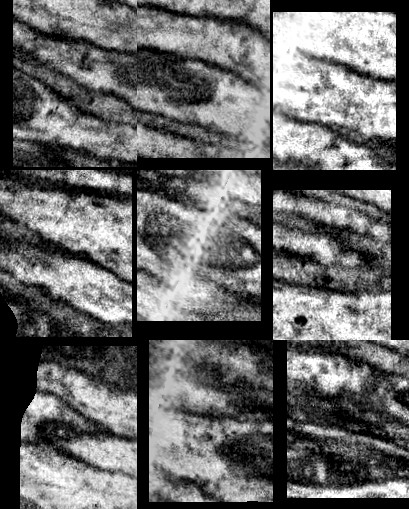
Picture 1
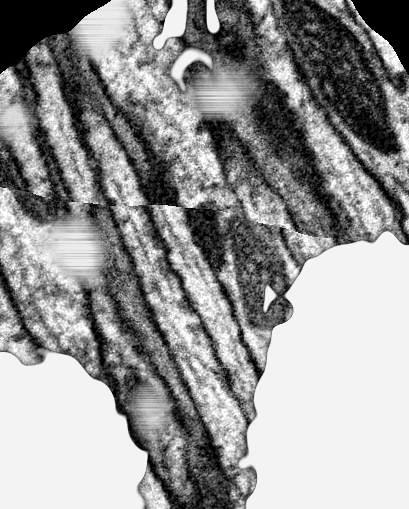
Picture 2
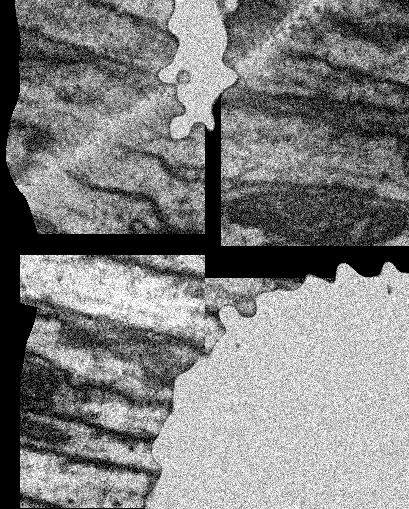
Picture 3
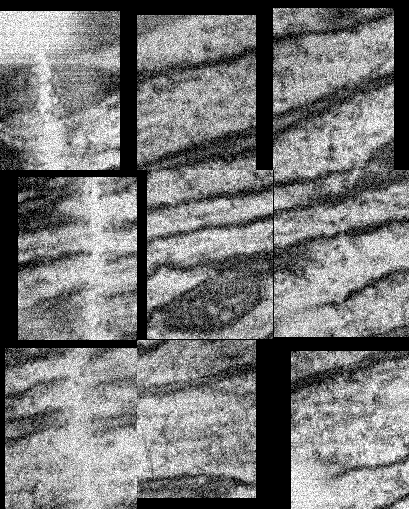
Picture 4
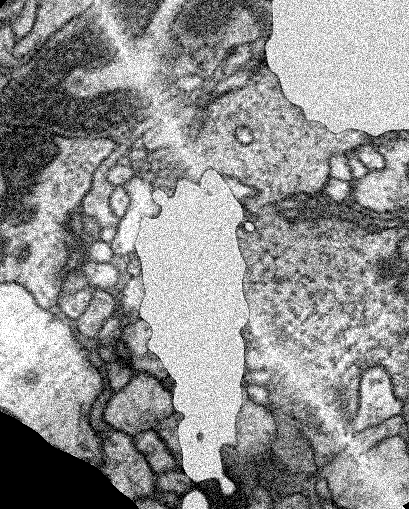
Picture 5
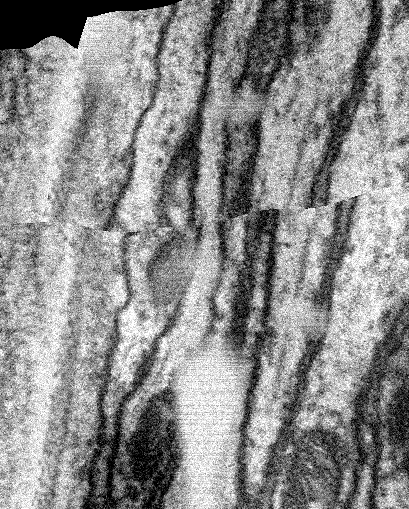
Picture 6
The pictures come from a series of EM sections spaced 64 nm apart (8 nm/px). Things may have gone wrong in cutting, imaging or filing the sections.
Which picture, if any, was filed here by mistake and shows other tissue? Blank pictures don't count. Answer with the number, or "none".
5

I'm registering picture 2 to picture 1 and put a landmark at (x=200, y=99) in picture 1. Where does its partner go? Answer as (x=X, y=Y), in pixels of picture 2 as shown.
(x=141, y=377)

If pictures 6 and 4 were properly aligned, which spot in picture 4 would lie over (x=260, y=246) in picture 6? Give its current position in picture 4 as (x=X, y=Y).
(x=231, y=213)

